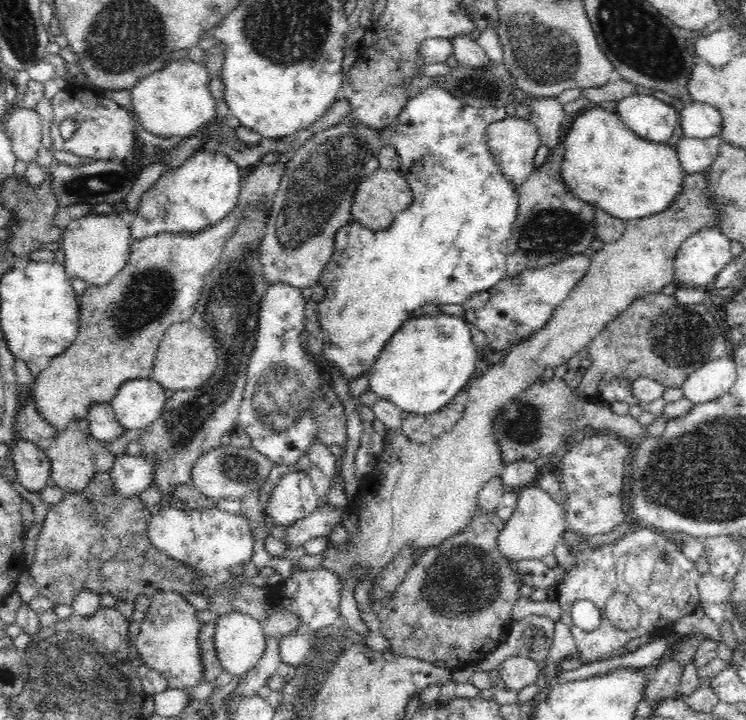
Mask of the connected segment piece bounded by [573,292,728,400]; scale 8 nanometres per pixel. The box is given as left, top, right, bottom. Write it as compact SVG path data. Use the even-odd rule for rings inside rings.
M662 292L636 299L630 304L630 308L621 312L612 322L608 322L608 326L589 342L588 348L588 359L592 361L592 365L585 372L580 384L573 388L576 398L585 400L599 397L599 385L606 373L614 373L615 377L624 377L630 382L643 377L661 383L666 388L681 388L688 375L704 367L709 361L728 354L726 338L722 330L717 328L717 323L708 311L706 303L680 304L675 295L666 295Z

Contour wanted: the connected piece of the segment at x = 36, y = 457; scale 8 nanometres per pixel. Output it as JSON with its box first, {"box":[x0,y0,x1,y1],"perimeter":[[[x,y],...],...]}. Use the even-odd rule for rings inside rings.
{"box":[10,438,51,493],"perimeter":[[[19,438],[10,445],[10,450],[17,482],[34,493],[46,488],[51,475],[51,462],[46,453],[37,444]]]}

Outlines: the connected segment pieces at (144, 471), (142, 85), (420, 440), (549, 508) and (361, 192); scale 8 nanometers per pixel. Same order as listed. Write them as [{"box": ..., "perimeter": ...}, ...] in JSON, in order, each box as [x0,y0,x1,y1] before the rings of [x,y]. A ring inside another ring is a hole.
[{"box":[109,453,155,499],"perimeter":[[[143,453],[139,456],[124,454],[116,458],[109,469],[114,493],[124,499],[138,497],[153,484],[154,471],[155,460]]]},{"box":[130,58,217,139],"perimeter":[[[180,58],[162,70],[140,78],[130,89],[131,105],[148,132],[163,138],[180,136],[186,139],[196,135],[201,126],[217,116],[216,101],[208,89],[211,79],[204,64]]]},{"box":[401,391,468,444],"perimeter":[[[461,391],[456,397],[446,404],[440,411],[431,415],[416,415],[404,413],[401,432],[415,444],[428,444],[438,436],[450,432],[460,421],[468,404],[468,394]]]},{"box":[498,484,568,561],"perimeter":[[[532,484],[517,491],[517,506],[498,536],[498,548],[511,561],[542,559],[554,552],[560,536],[568,528],[566,511],[548,492]]]},{"box":[351,168,414,231],"perimeter":[[[378,168],[370,176],[360,181],[356,187],[351,216],[366,228],[373,231],[385,229],[395,219],[395,216],[408,208],[414,200],[412,189],[408,181],[396,170]]]}]

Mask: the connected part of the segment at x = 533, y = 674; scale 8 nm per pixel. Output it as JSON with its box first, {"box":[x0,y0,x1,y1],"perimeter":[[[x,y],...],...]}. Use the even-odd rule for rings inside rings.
{"box":[499,655,542,691],"perimeter":[[[514,655],[506,657],[499,665],[499,675],[503,687],[520,691],[530,684],[538,684],[541,681],[542,671],[538,664],[531,658]]]}

